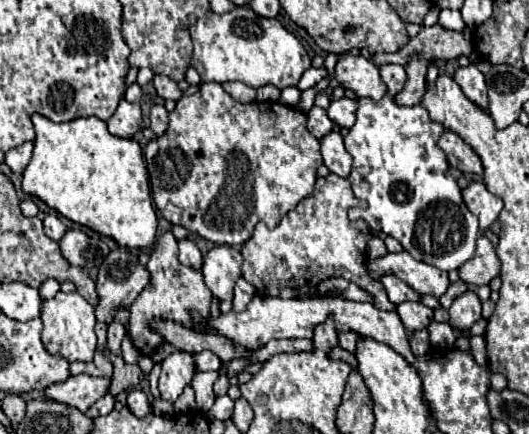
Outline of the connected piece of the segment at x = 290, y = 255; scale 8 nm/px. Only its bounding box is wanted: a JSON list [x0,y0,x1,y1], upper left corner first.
[241,174,395,310]

